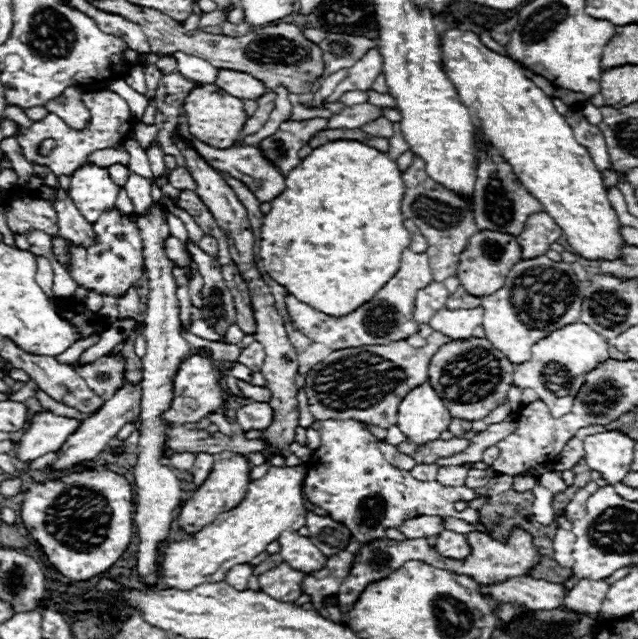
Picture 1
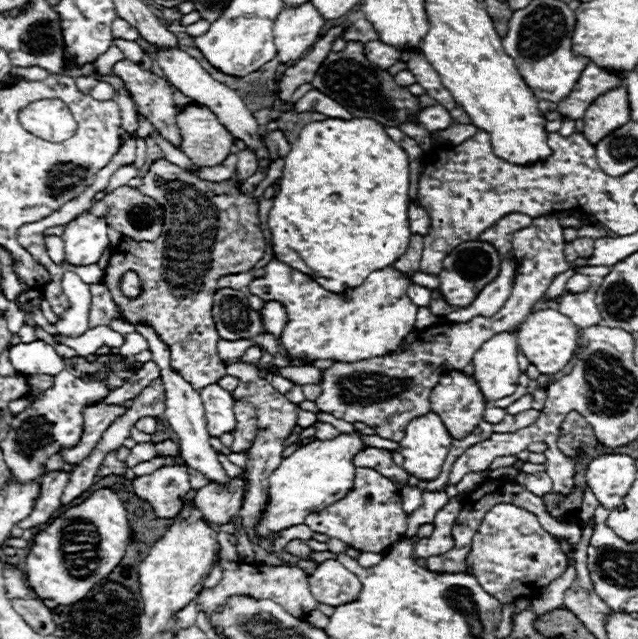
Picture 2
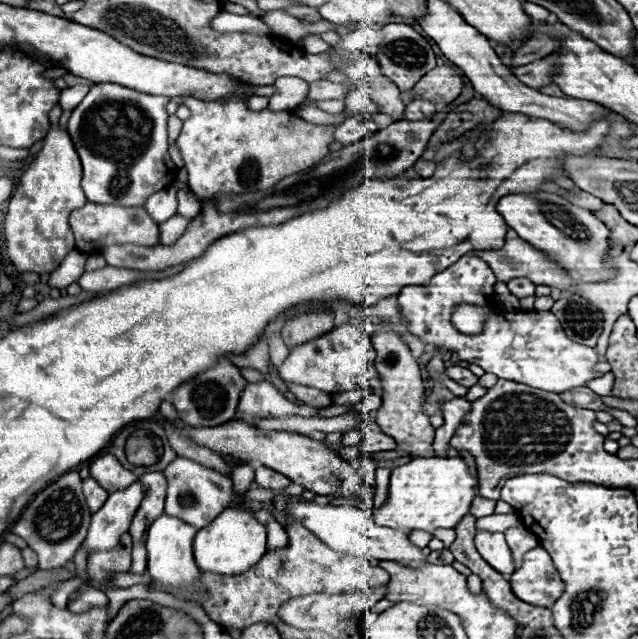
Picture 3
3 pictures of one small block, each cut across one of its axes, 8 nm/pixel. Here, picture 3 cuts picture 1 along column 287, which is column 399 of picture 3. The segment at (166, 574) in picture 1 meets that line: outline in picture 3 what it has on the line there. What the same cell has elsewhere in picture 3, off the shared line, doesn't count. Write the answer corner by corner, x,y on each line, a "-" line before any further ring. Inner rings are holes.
414,458
412,462
392,470
388,484
388,498
382,506
372,510
376,524
410,534
412,530
424,530
434,534
436,528
454,528
464,514
468,514
474,500
474,484
466,462
462,458

